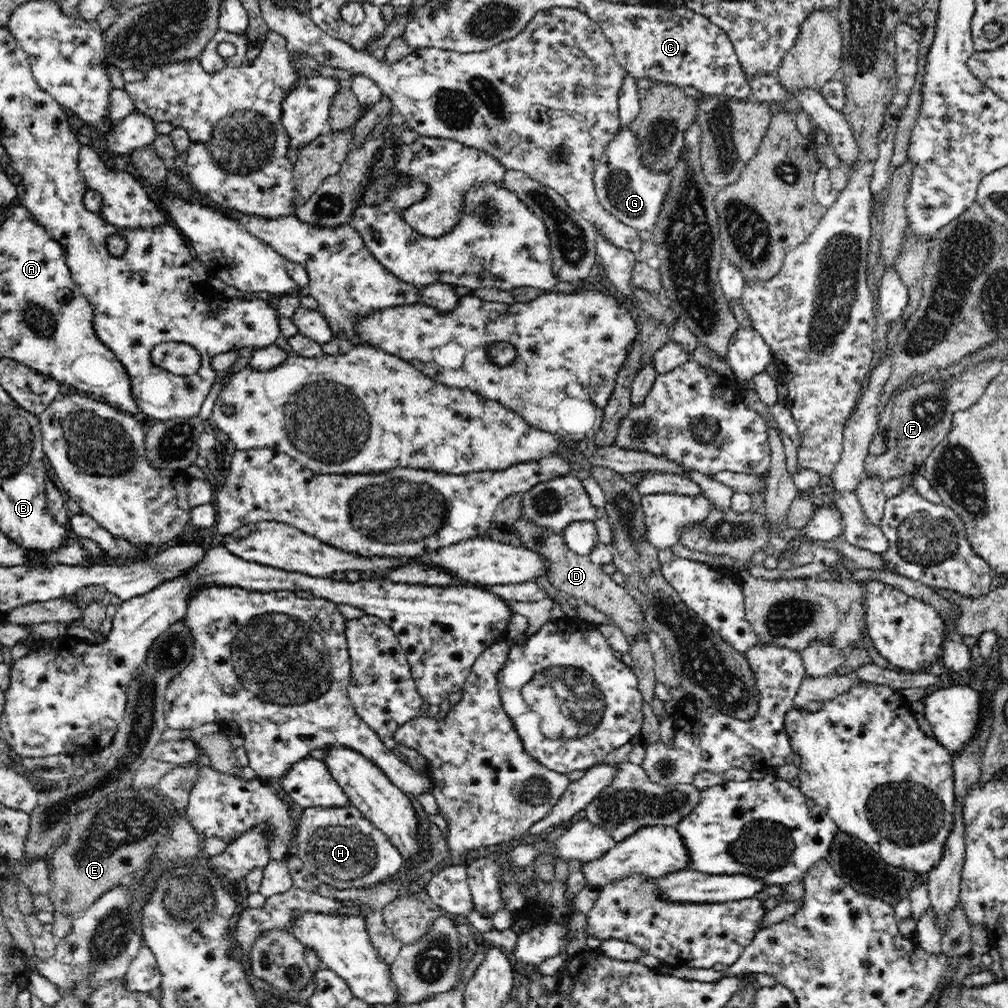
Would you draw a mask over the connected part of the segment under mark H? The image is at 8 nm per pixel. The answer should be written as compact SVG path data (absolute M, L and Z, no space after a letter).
M355 806L303 810L296 832L296 853L318 880L340 890L374 887L404 870L402 853Z

